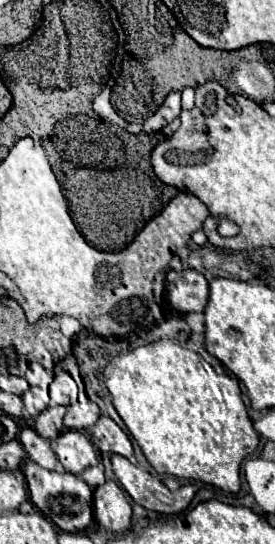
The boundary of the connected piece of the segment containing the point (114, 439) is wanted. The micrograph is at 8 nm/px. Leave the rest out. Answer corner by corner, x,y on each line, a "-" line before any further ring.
102,415
98,419
91,434
91,440
102,453
122,455
122,457
130,459
132,463
136,463
130,437
110,417

